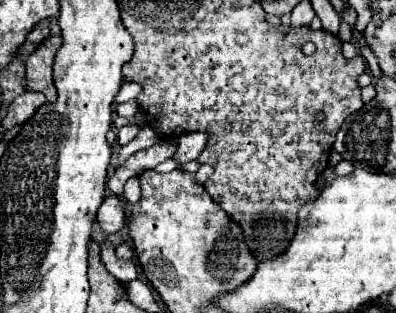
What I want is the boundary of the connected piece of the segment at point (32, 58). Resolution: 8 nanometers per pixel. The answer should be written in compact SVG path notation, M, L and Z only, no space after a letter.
M51 35L47 37L29 57L27 57L27 89L29 91L41 91L45 93L47 101L55 101L57 99L57 91L55 85L51 83L51 67L53 67L53 57L55 51L61 45L61 37L59 35Z

